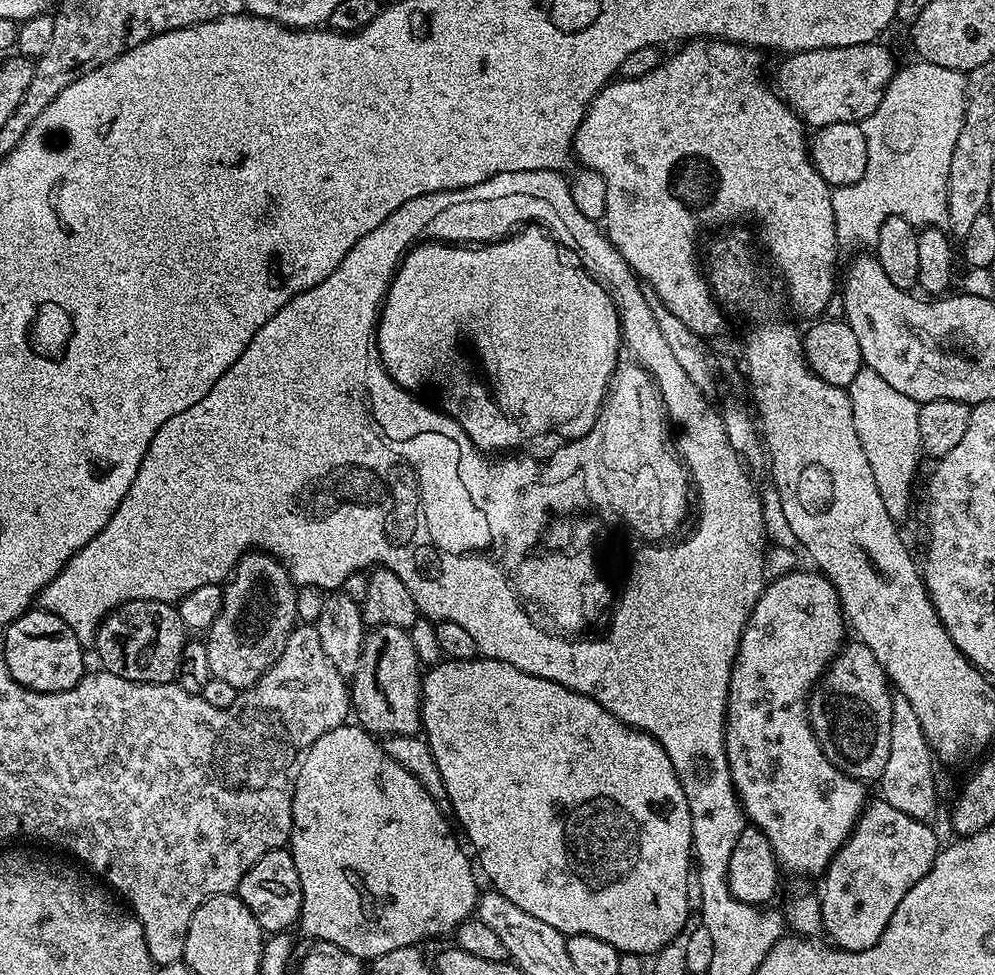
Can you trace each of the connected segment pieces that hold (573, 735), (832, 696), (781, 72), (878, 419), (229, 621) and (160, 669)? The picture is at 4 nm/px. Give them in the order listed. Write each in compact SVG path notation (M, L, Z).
M477 658L475 660L449 660L431 665L422 676L422 699L420 701L420 723L423 735L426 737L430 750L434 754L434 762L438 762L438 774L442 774L442 782L446 786L448 804L450 805L451 815L456 815L455 823L464 827L464 832L468 835L467 843L472 843L471 851L476 851L475 859L478 861L478 868L481 873L488 875L488 884L497 892L501 892L506 898L526 910L526 914L532 914L535 918L540 918L549 926L554 926L555 930L563 932L566 937L577 936L578 934L590 934L594 938L602 938L610 946L614 946L619 953L632 952L634 955L644 958L649 954L657 953L664 948L676 936L685 931L684 923L688 920L688 880L690 884L690 869L694 864L692 855L692 819L690 818L690 806L684 793L684 780L674 770L670 762L670 754L662 750L662 746L653 736L640 732L636 728L631 728L629 724L623 724L614 714L610 714L598 702L594 702L588 696L580 696L574 690L562 686L558 682L550 682L546 678L538 678L534 674L526 674L518 670L518 666L510 666L510 662L498 662L487 658Z
M859 638L841 647L840 655L819 681L818 690L808 698L808 721L822 754L835 768L861 782L879 781L882 770L886 770L891 713L890 681L878 658L874 658L874 650Z
M873 42L859 44L858 46L838 46L837 48L819 48L809 52L793 52L780 64L776 72L776 84L779 95L794 111L801 116L805 125L819 130L834 122L850 122L855 124L863 122L867 116L874 114L878 102L882 102L888 83L898 71L898 63L892 57L888 48L883 48L883 43Z
M862 367L860 373L846 389L847 402L854 416L854 430L858 430L858 442L866 450L870 470L874 470L874 482L878 482L878 494L890 510L890 518L897 522L908 512L908 495L916 480L916 459L921 459L922 449L918 434L918 414L920 405L906 398L874 370Z
M253 550L236 563L223 589L222 610L206 632L206 658L210 658L210 670L215 679L228 682L237 690L243 690L257 684L262 674L266 674L268 667L282 654L289 634L297 627L295 598L298 588L289 578L287 568L279 560L259 550Z
M131 600L101 620L94 649L100 659L99 667L118 678L143 684L171 684L178 674L185 643L186 629L172 604L161 600Z

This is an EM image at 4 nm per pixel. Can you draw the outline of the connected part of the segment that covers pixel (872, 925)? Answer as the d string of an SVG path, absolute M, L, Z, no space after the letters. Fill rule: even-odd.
M876 798L873 804L872 801L865 803L855 830L838 849L836 857L828 863L828 869L819 881L818 895L824 932L835 947L857 952L874 946L874 942L882 938L882 930L886 930L894 910L898 910L898 902L902 902L908 891L927 874L942 847L942 841L936 837L936 832L930 825L931 823L910 818L900 810L894 810L894 806L890 806L890 802L882 798Z

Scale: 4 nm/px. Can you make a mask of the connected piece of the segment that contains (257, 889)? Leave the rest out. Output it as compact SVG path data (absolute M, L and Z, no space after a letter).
M282 847L262 854L262 858L258 858L258 862L246 870L238 895L246 910L254 914L261 932L273 934L289 931L291 924L299 921L302 910L302 882L298 878L298 866L294 866L291 851Z

